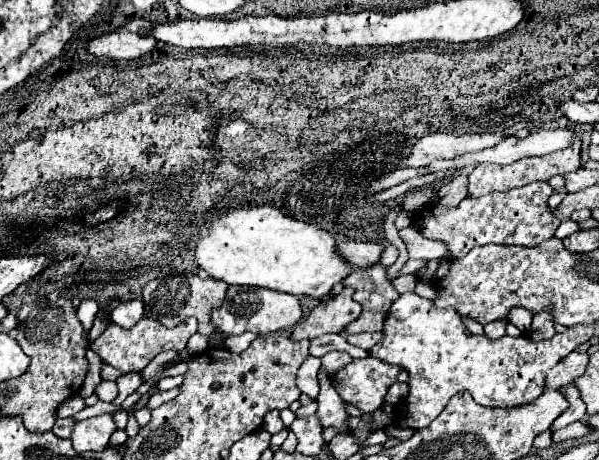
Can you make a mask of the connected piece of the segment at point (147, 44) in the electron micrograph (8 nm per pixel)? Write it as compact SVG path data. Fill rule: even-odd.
M136 18L130 20L126 26L122 26L120 30L90 40L88 52L112 60L136 60L156 50L158 40L150 36L150 32L152 32L152 22Z

